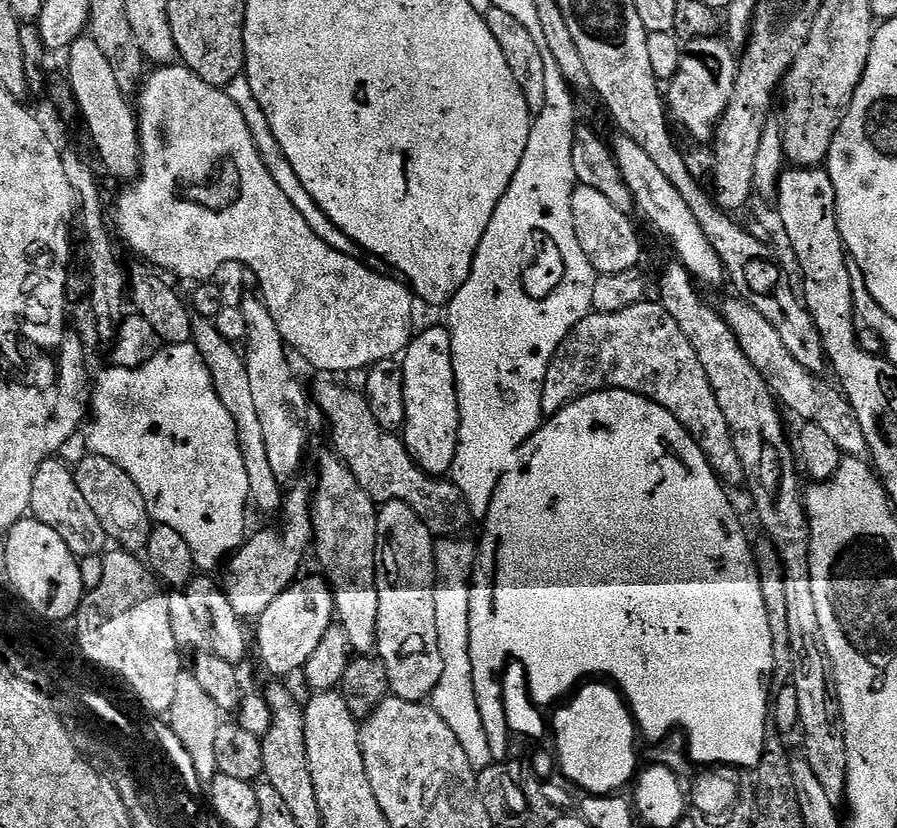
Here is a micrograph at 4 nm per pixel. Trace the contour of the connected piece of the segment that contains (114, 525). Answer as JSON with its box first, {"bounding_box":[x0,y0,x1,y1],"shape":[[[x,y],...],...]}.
{"bounding_box":[74,454,154,553],"shape":[[[84,454],[77,464],[74,464],[78,490],[82,490],[82,498],[94,510],[98,522],[102,522],[102,530],[109,541],[115,542],[125,552],[139,553],[139,548],[148,540],[148,531],[154,528],[148,515],[148,507],[142,494],[134,486],[134,482],[117,464],[102,458],[99,454]]]}

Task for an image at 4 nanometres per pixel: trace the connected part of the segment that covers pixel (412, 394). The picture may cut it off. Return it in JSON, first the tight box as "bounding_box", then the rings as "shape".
{"bounding_box":[402,325,460,478],"shape":[[[431,325],[426,329],[423,329],[420,333],[417,333],[413,340],[409,343],[404,352],[404,359],[402,362],[402,374],[404,376],[404,404],[405,404],[405,416],[402,427],[402,439],[408,446],[408,452],[412,456],[412,460],[428,475],[440,478],[447,475],[452,468],[454,454],[457,453],[457,438],[460,436],[460,411],[457,406],[457,390],[456,379],[454,378],[454,372],[451,371],[450,366],[444,366],[451,360],[448,356],[432,356],[432,348],[444,348],[449,350],[449,346],[432,346],[432,336],[436,336],[438,342],[444,342],[440,340],[442,334],[436,334],[441,332],[441,329],[436,325]]]}

